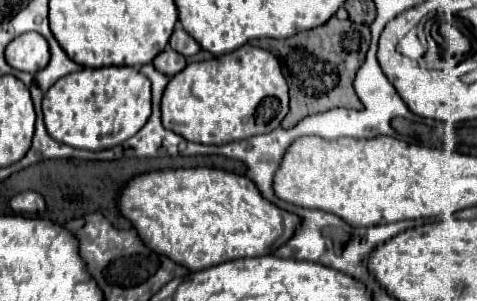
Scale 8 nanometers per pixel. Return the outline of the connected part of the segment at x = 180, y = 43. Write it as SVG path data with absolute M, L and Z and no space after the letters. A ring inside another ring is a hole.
M176 23L176 27L174 27L174 33L172 33L172 37L170 37L170 47L172 47L174 51L182 53L182 55L194 55L194 53L198 53L198 49L200 49L200 45L182 29L180 23Z

